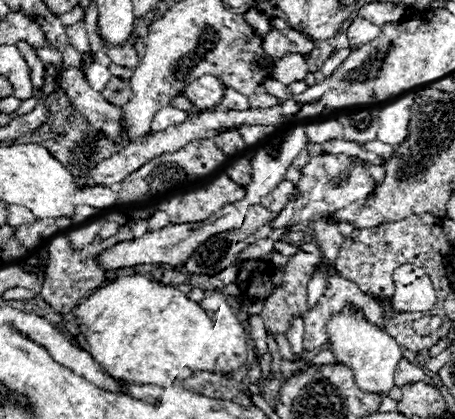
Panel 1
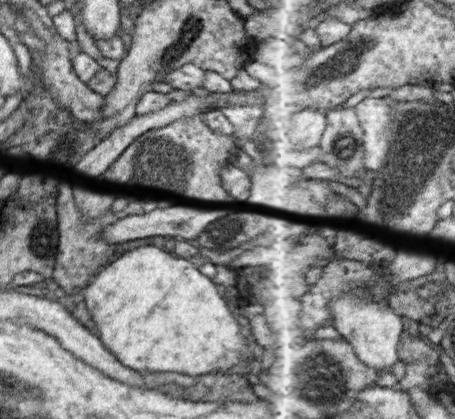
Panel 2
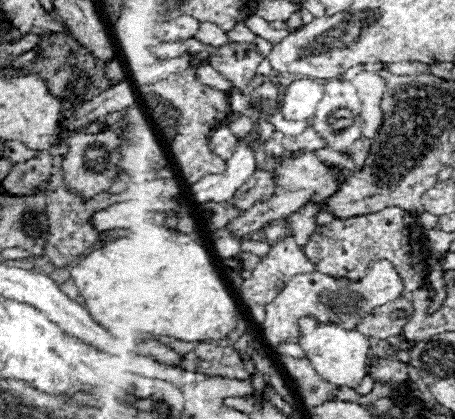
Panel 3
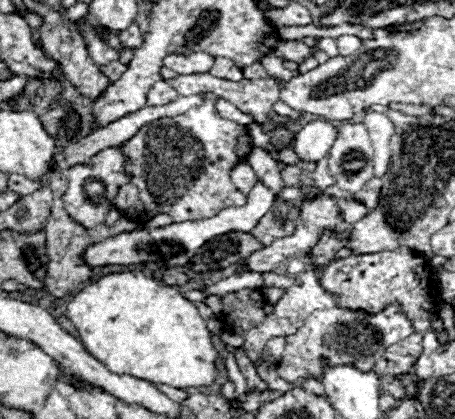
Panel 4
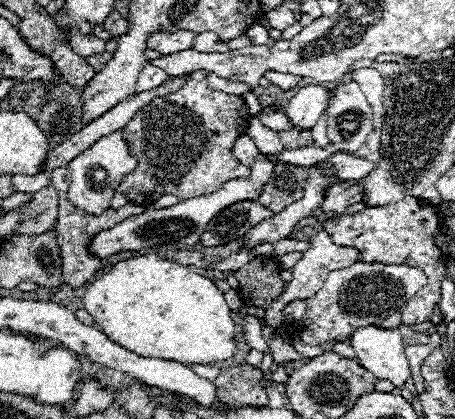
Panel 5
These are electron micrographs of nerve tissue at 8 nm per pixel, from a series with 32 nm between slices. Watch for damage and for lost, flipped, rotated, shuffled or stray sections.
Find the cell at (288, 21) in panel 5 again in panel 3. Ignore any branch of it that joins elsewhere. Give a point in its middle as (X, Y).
(274, 11)

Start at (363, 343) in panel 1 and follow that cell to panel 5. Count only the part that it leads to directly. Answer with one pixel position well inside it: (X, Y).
(382, 353)

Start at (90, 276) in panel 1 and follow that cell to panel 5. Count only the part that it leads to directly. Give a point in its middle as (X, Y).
(74, 228)

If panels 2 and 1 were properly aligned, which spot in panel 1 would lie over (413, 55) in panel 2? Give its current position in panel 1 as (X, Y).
(439, 61)

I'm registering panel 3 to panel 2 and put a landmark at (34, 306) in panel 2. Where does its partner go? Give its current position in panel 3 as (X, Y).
(23, 279)

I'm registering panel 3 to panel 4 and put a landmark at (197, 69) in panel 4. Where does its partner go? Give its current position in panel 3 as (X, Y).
(178, 34)

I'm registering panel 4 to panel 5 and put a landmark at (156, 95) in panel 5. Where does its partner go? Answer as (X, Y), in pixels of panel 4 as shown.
(164, 114)

